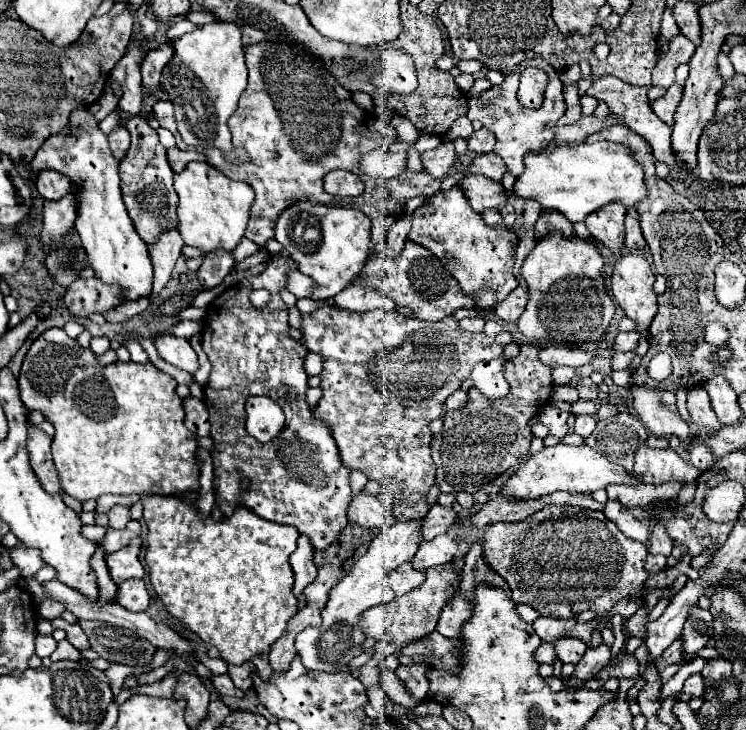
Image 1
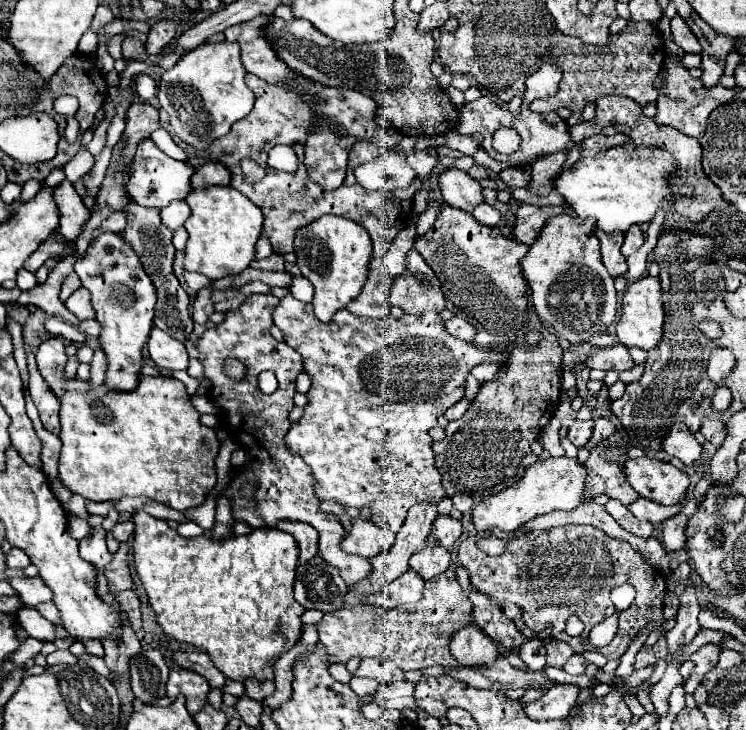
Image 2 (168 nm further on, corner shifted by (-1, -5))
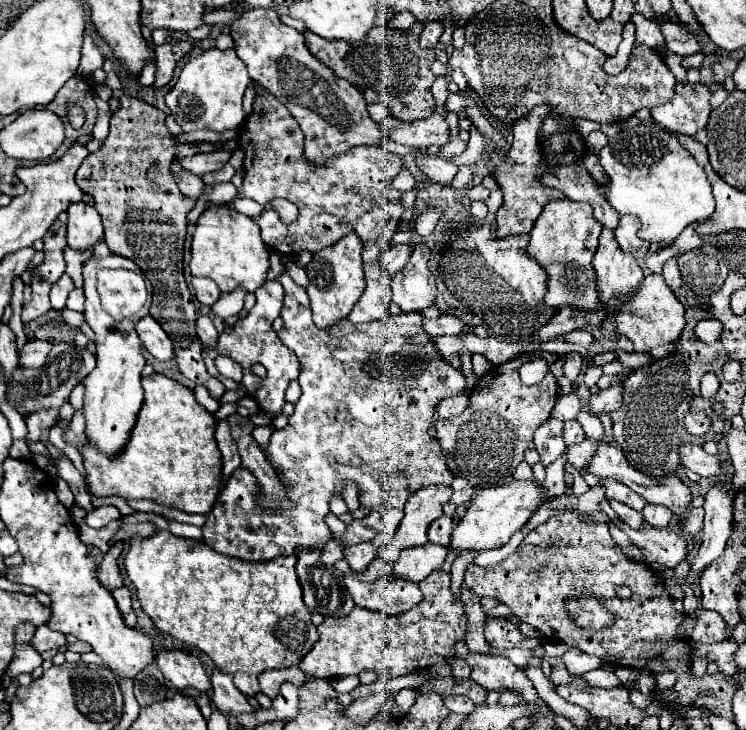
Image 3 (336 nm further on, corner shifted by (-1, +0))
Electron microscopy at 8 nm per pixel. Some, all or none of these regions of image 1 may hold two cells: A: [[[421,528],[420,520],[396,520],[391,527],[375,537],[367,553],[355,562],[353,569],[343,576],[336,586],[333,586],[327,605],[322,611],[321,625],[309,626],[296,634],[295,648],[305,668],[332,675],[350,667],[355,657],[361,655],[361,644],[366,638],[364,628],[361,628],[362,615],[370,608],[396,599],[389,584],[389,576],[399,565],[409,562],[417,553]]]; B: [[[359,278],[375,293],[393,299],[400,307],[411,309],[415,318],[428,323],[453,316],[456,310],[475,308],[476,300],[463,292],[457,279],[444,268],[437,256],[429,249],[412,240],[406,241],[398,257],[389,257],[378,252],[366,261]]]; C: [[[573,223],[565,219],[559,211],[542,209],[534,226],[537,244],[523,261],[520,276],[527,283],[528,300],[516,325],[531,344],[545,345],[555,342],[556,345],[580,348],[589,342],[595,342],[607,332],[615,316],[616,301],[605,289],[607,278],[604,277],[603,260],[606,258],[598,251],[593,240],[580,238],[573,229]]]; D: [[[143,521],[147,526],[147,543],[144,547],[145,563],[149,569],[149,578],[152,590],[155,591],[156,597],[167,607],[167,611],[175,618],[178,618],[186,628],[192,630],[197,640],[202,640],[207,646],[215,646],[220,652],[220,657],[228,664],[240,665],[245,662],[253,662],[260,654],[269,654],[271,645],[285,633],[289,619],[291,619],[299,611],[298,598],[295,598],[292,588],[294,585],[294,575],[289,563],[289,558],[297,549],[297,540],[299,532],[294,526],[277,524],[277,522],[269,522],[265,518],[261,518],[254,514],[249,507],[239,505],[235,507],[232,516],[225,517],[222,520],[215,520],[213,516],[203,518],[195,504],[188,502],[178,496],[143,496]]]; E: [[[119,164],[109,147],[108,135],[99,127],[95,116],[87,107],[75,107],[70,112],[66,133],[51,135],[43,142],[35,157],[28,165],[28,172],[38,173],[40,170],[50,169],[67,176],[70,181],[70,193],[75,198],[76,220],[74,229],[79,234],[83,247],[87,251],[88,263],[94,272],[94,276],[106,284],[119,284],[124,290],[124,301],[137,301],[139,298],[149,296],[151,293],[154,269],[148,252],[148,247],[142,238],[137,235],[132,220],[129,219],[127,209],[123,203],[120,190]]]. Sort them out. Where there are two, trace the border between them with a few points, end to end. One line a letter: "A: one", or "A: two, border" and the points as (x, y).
A: one
B: one
C: two, border (575, 235), (566, 237), (556, 231), (551, 231), (537, 241)
D: one
E: one

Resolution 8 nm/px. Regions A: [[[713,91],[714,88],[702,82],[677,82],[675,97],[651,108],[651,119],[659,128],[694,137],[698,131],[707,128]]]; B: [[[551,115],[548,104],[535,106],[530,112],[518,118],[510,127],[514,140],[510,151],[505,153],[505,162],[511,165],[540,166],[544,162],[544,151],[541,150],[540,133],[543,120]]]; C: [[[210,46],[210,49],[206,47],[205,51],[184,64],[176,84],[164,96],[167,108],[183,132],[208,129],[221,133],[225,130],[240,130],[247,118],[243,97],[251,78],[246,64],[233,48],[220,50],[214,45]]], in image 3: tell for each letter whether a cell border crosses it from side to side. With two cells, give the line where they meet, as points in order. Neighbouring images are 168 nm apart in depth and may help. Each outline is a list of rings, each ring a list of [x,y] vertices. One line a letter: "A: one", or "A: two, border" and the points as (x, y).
A: one
B: one
C: one

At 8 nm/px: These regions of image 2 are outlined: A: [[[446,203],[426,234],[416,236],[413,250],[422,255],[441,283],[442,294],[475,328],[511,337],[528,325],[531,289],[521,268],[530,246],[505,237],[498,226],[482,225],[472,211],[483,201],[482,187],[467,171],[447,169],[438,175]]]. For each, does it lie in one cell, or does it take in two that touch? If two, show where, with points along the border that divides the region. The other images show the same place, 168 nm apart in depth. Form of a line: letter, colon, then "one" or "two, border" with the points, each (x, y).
A: two, border (445, 204), (458, 208), (471, 212)

